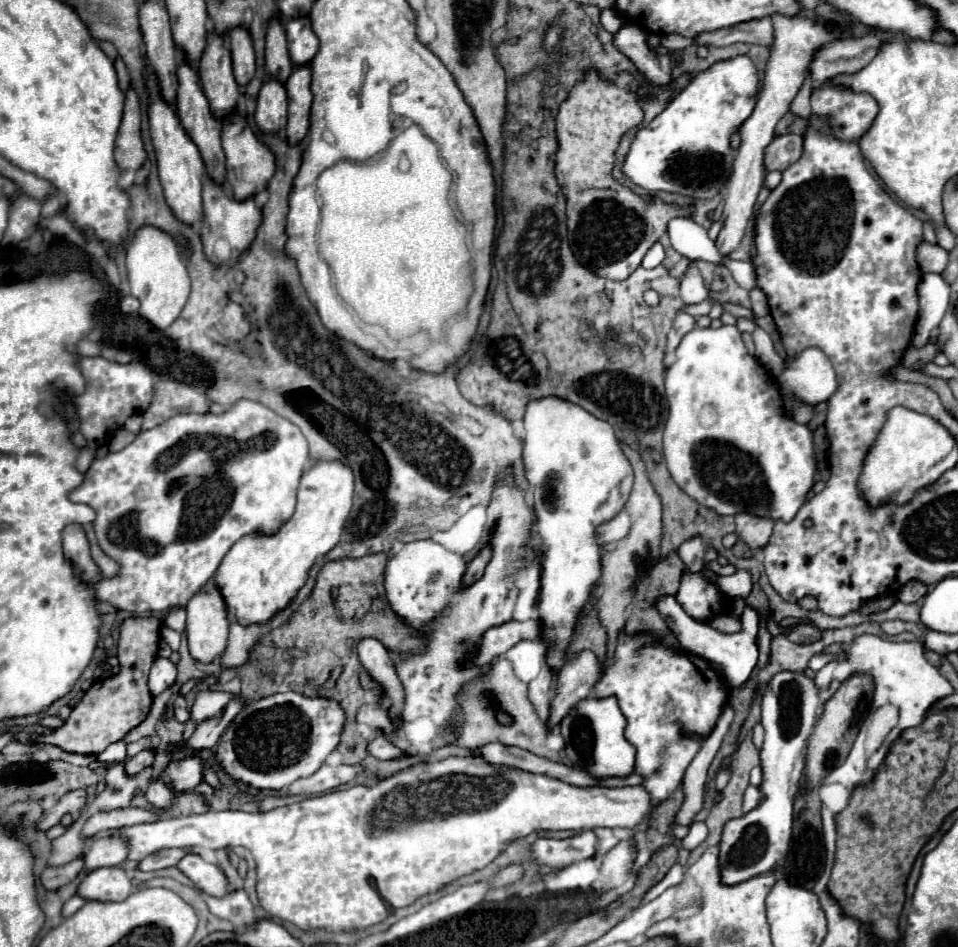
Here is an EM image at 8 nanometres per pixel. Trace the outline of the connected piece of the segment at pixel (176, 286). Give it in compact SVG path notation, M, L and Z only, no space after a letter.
M140 228L128 246L126 270L132 296L140 300L140 316L154 328L166 330L178 318L186 304L186 296L190 294L190 276L176 242L166 232L158 232L158 228Z

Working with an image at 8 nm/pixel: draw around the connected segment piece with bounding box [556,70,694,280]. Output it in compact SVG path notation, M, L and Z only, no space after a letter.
M586 70L584 72L584 78L580 82L574 84L574 88L570 90L568 98L560 104L560 110L558 110L558 116L556 116L556 136L558 136L558 154L556 154L556 178L558 178L558 184L562 186L564 194L566 194L566 216L568 216L568 240L570 240L570 246L574 250L574 256L576 260L590 268L594 274L598 276L604 276L604 278L614 278L614 280L624 280L628 278L642 262L644 254L658 242L658 238L666 232L666 226L668 226L668 220L670 218L676 218L676 216L694 216L694 206L688 206L688 208L678 208L676 204L666 204L662 202L658 196L646 200L646 196L640 196L640 194L634 194L628 186L620 184L614 176L612 176L612 170L614 170L614 164L616 164L616 150L618 150L618 144L620 144L620 138L630 130L630 128L636 128L640 122L644 120L644 112L638 104L638 82L636 78L630 74L630 72L618 72L618 76L614 80L602 80L598 70Z

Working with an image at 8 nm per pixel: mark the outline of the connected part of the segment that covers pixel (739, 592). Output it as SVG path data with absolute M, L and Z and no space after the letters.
M736 568L736 572L730 576L720 576L716 582L720 590L732 598L746 598L752 592L752 576L742 568Z

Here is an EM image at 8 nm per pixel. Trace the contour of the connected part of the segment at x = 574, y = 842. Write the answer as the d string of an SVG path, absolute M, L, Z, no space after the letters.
M584 830L566 840L538 838L532 846L532 854L538 864L546 864L550 868L564 868L572 862L592 858L596 854L596 840L598 838L592 830Z

